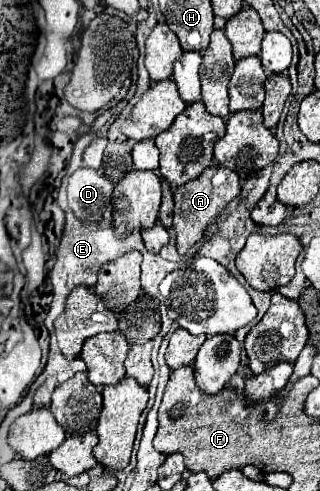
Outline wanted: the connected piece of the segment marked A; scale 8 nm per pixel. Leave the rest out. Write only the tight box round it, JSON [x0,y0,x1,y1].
[174,164,240,254]

